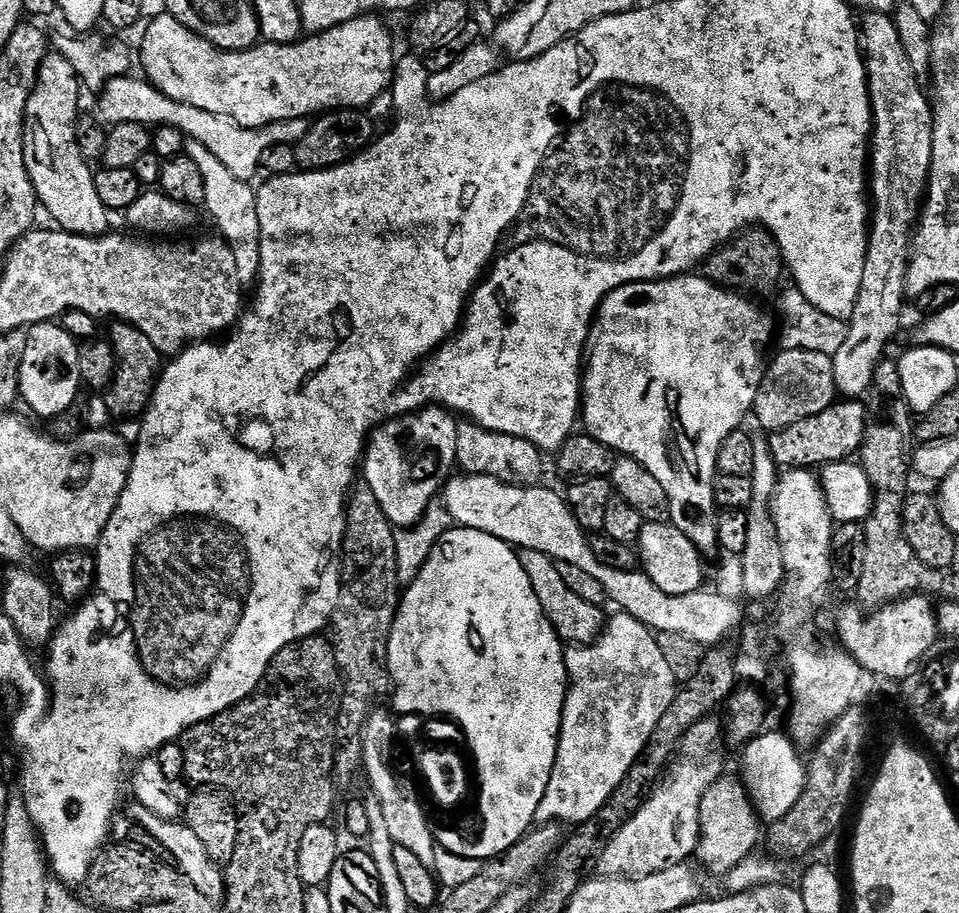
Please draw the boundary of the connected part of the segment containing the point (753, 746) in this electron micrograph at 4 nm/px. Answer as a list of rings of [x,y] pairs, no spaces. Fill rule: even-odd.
[[[765,731],[748,741],[748,772],[746,785],[756,815],[765,825],[771,825],[789,814],[794,804],[802,798],[805,786],[805,761],[792,753],[793,745],[787,735]]]

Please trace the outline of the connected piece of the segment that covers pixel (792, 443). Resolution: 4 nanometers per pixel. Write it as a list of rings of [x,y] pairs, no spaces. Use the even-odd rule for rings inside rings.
[[[860,402],[833,403],[832,407],[817,416],[802,418],[794,426],[786,426],[779,432],[771,433],[767,441],[767,452],[773,465],[784,470],[816,470],[827,464],[847,461],[861,451],[864,441],[866,408]]]

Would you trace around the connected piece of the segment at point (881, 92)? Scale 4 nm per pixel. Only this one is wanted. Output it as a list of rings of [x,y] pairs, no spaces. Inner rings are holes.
[[[868,10],[863,13],[862,20],[862,55],[866,61],[866,71],[868,74],[868,97],[872,99],[872,139],[870,141],[870,231],[868,234],[868,253],[866,262],[862,270],[862,286],[856,299],[856,304],[852,308],[850,323],[848,324],[848,337],[845,344],[838,350],[836,356],[831,357],[832,377],[836,379],[837,389],[841,393],[845,392],[845,397],[860,398],[860,395],[872,384],[872,379],[876,376],[876,367],[880,364],[880,359],[884,356],[884,347],[896,336],[896,331],[900,328],[900,311],[904,308],[904,292],[906,284],[902,279],[902,269],[906,264],[906,257],[910,252],[910,241],[914,235],[914,229],[918,223],[918,213],[922,207],[922,201],[926,195],[926,183],[928,181],[928,167],[931,164],[931,142],[932,142],[932,107],[926,97],[925,89],[918,81],[911,69],[910,62],[907,60],[906,50],[903,49],[902,42],[899,40],[898,30],[891,15],[883,16],[883,11]]]

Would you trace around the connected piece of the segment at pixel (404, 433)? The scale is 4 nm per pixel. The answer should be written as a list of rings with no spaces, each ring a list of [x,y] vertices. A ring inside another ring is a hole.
[[[429,406],[417,412],[408,412],[405,416],[397,416],[394,420],[385,420],[372,433],[366,451],[362,457],[362,480],[374,494],[377,506],[385,512],[392,502],[404,502],[408,494],[422,482],[422,476],[445,476],[457,467],[456,463],[456,429],[458,420],[446,408]]]

